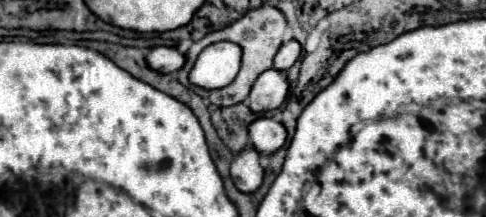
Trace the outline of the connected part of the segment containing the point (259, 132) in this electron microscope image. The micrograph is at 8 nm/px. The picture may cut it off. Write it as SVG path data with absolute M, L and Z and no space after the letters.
M258 118L250 124L248 128L248 136L250 136L250 144L252 148L262 154L274 154L278 148L284 146L286 142L286 128L270 118Z

